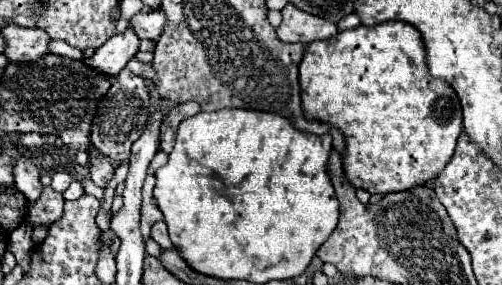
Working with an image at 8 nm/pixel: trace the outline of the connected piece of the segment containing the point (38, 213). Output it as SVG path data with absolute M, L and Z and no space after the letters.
M44 186L40 200L28 208L28 220L32 222L32 226L40 226L40 224L52 224L62 216L62 204L64 198L60 192L54 192L52 186Z

